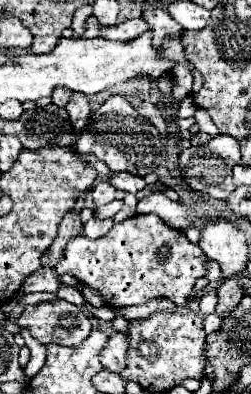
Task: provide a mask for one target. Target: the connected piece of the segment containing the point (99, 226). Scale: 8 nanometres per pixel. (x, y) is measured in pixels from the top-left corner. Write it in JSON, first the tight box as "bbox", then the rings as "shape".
{"bbox":[83,217,113,239],"shape":[[[91,217],[91,219],[85,223],[83,235],[89,237],[89,239],[99,239],[99,237],[107,235],[111,227],[113,227],[113,219],[103,219],[103,221],[101,221],[101,219]]]}

